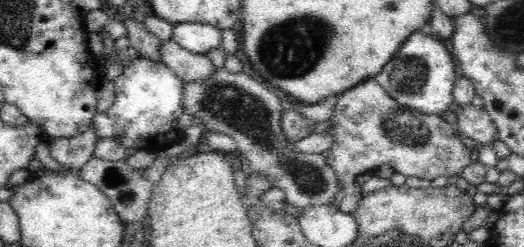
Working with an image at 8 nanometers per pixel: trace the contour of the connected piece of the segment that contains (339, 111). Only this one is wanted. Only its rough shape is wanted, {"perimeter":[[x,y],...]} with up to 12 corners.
{"perimeter":[[374,78],[335,96],[322,152],[351,214],[361,180],[456,176],[456,125],[398,104]]}

